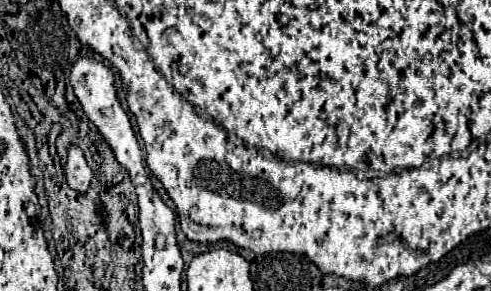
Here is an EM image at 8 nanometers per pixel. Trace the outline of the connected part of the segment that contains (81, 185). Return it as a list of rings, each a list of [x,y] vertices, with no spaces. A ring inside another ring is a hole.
[[[71,143],[69,145],[69,153],[67,153],[67,165],[65,165],[65,177],[67,177],[67,183],[73,191],[77,193],[87,193],[95,173],[93,169],[89,167],[87,159],[85,159],[85,153],[79,145]]]

